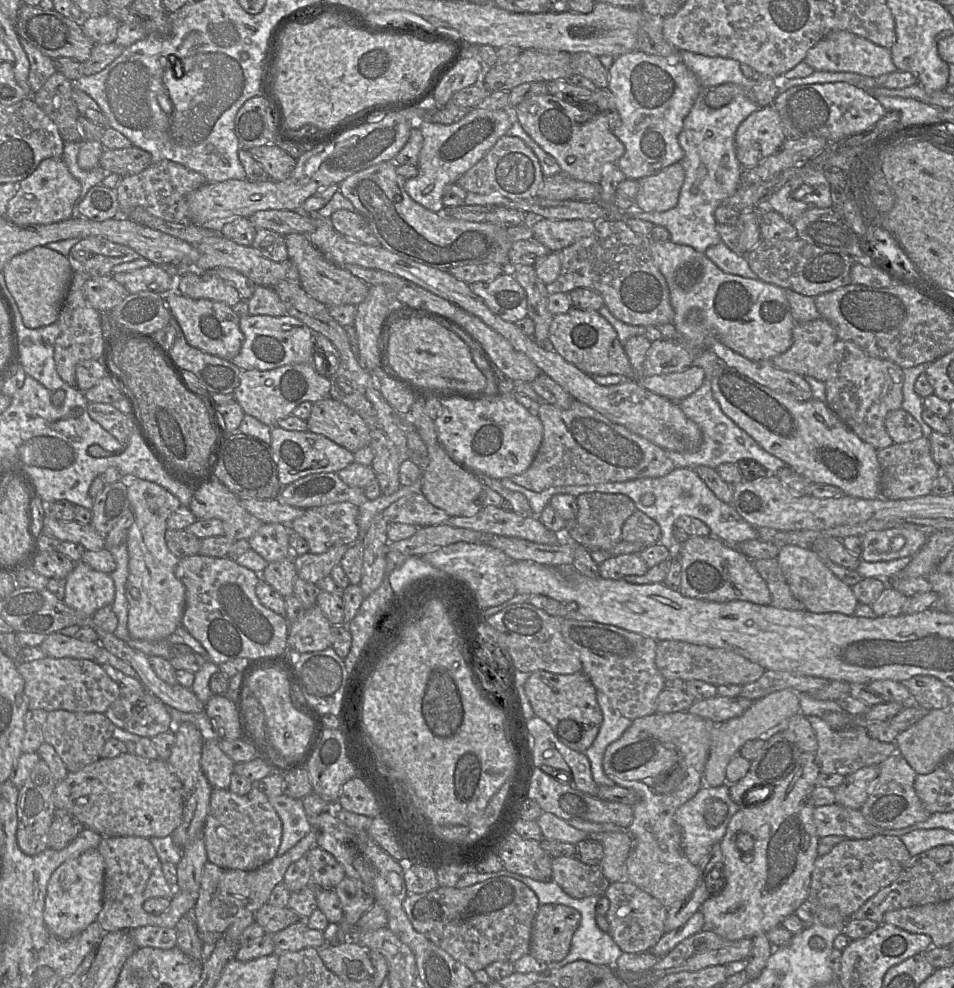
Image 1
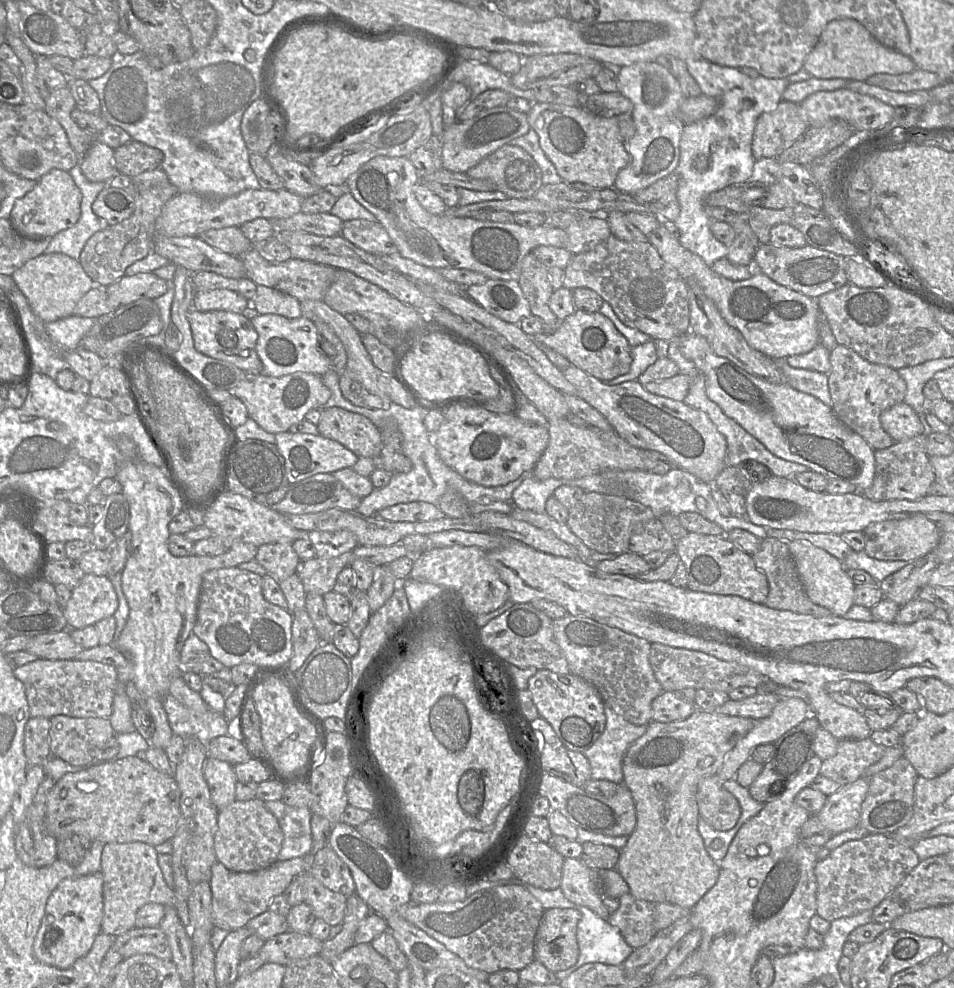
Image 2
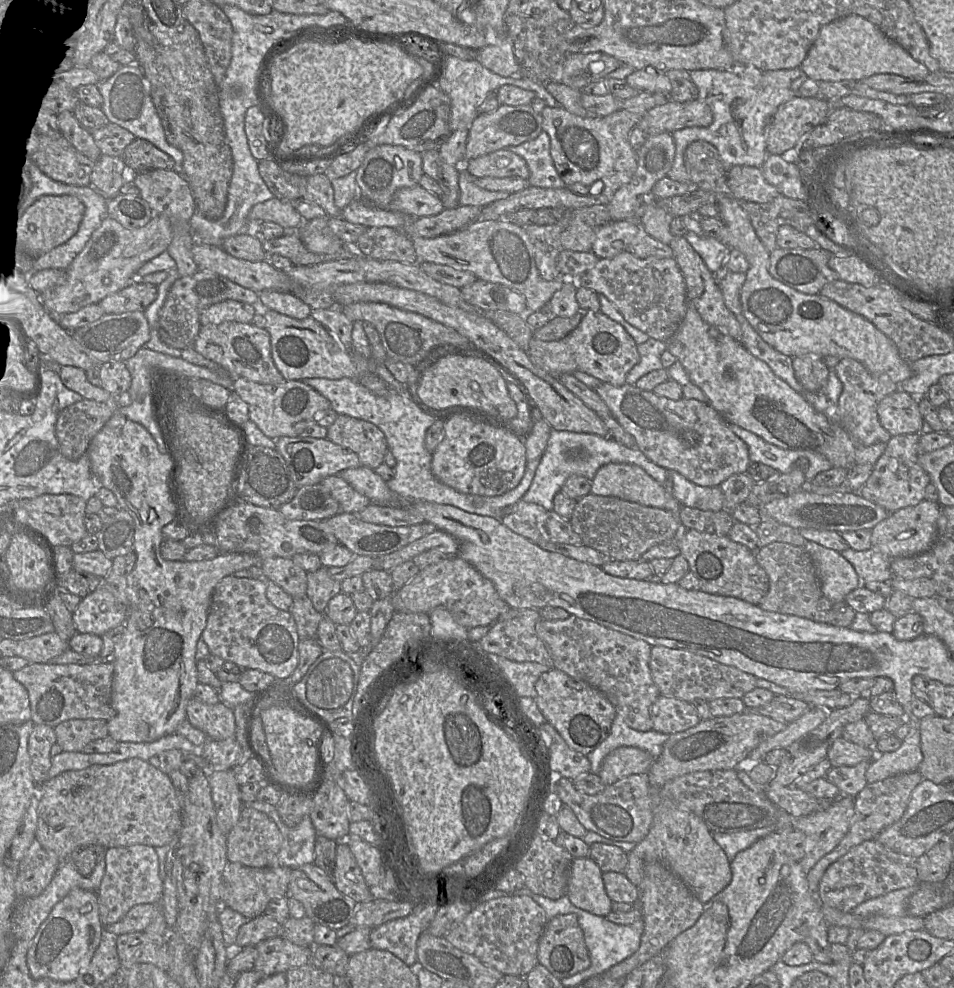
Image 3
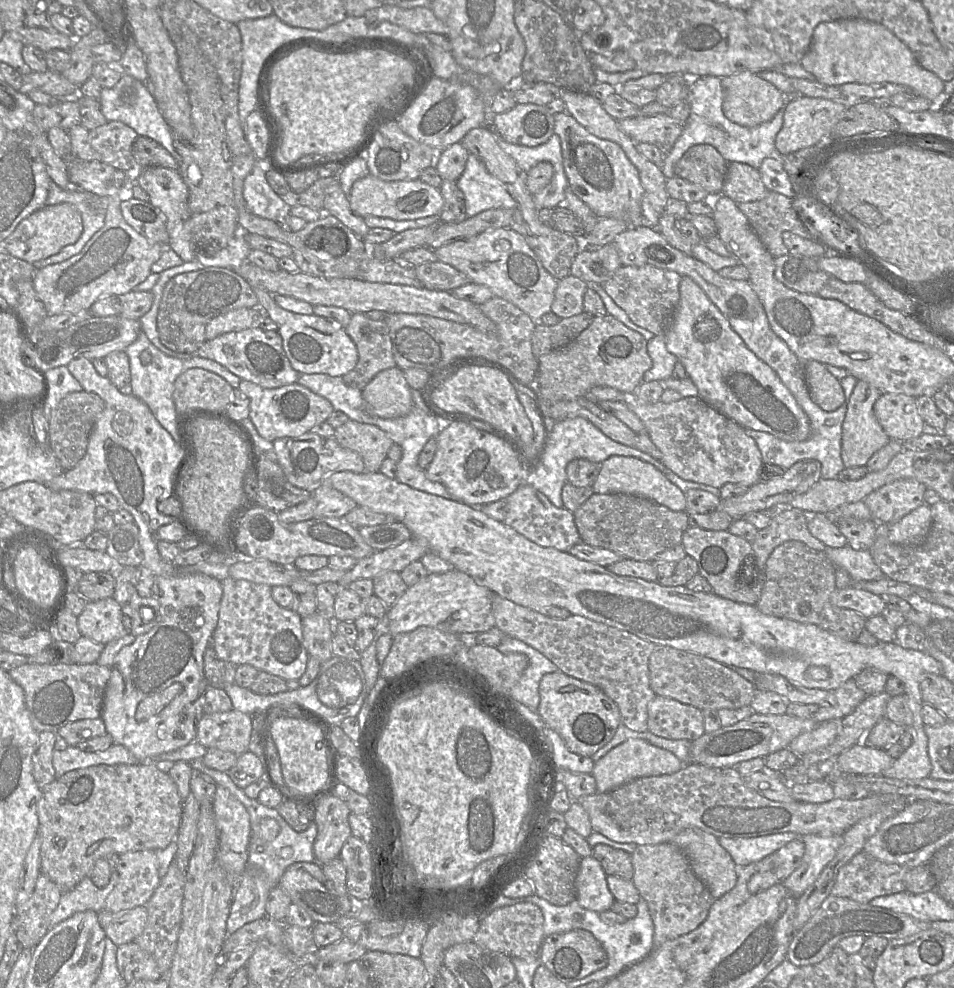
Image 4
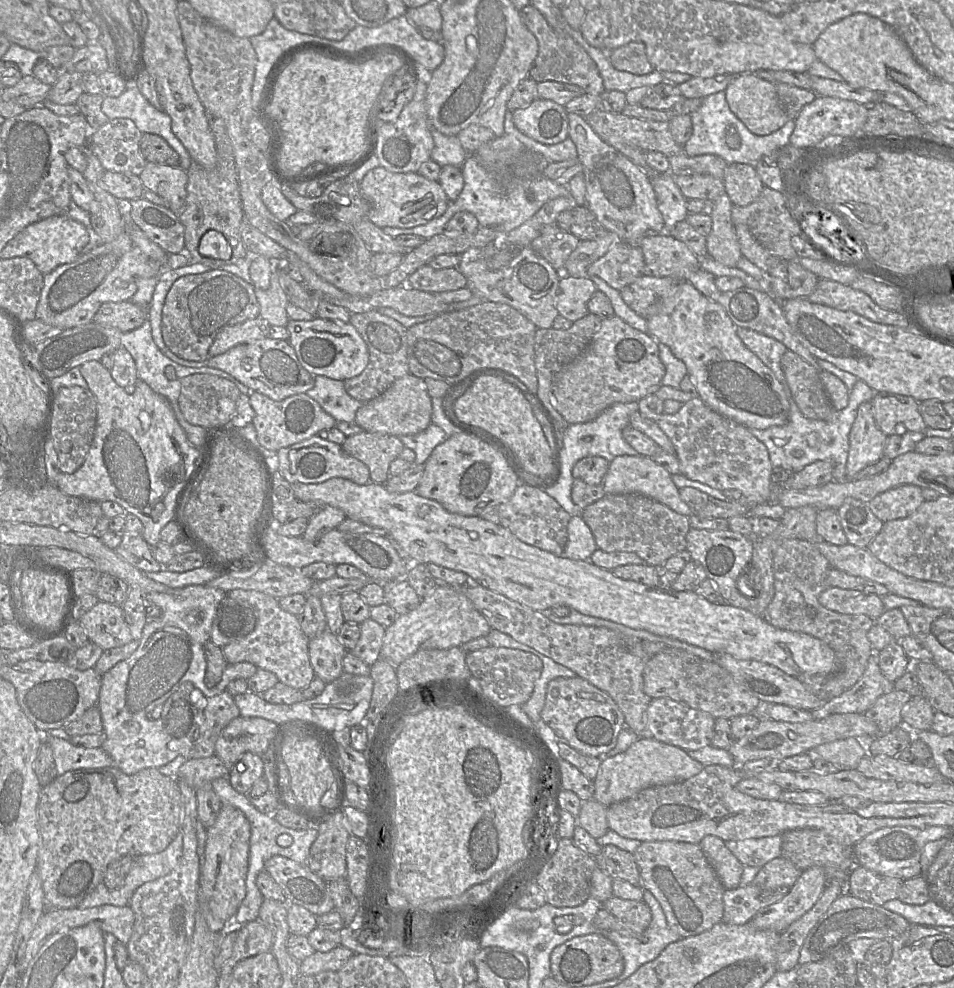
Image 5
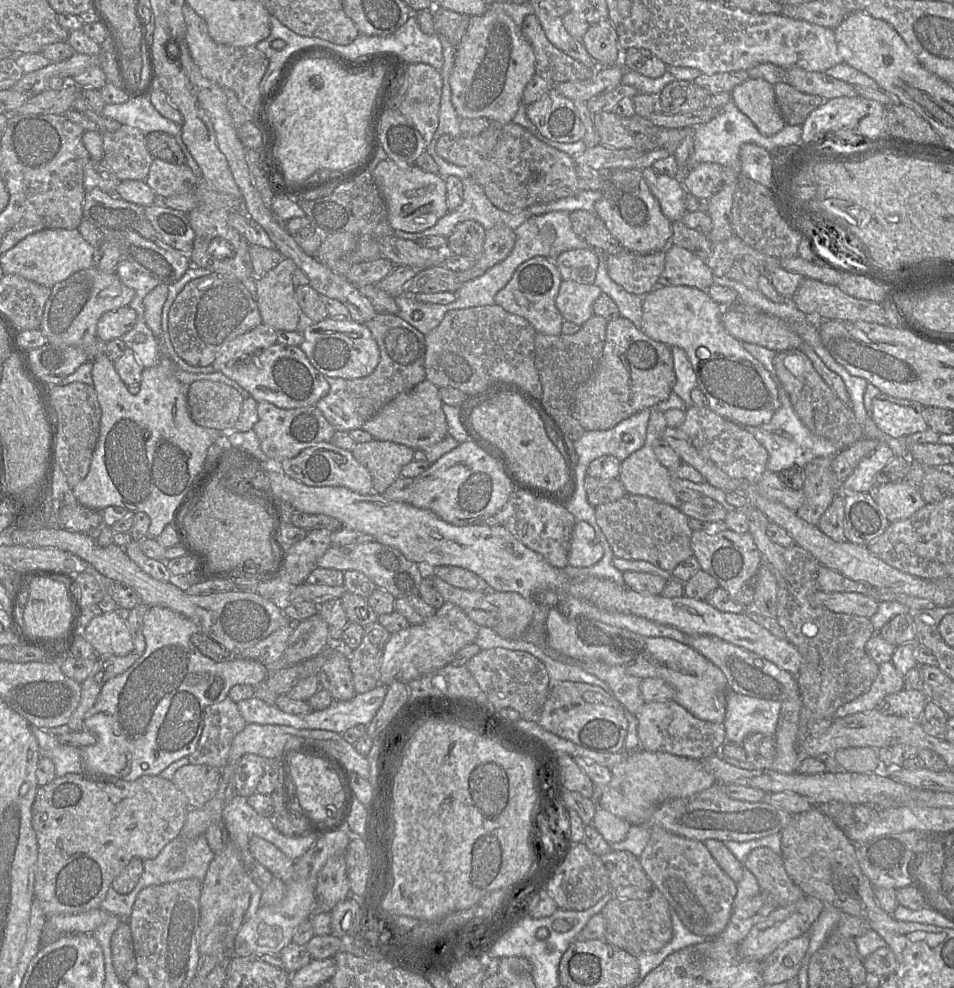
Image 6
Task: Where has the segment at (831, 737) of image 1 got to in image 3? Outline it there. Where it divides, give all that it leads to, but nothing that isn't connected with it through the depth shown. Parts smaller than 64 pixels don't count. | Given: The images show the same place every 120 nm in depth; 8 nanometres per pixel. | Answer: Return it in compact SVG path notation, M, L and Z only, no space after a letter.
M865 760L855 766L831 767L825 777L838 787L841 795L855 797L868 783L865 773L870 762Z

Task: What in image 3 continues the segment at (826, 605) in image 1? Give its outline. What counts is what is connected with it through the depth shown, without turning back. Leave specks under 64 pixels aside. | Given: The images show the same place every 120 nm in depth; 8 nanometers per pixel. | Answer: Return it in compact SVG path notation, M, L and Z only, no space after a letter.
M807 541L803 547L811 556L827 599L842 602L848 593L862 585L854 567L839 552L813 541Z

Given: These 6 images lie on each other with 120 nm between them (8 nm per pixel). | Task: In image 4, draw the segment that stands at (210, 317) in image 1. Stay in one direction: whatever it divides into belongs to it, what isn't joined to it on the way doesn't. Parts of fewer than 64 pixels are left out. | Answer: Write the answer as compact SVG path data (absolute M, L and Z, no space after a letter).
M249 328L225 333L205 341L195 353L196 356L218 362L241 379L264 388L279 388L297 383L299 378L299 373L291 366L283 350L282 338L277 331Z

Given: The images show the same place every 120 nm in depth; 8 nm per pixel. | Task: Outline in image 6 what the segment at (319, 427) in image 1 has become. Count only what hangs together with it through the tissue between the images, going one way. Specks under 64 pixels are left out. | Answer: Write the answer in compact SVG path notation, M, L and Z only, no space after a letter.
M376 439L356 443L351 453L371 473L373 492L378 494L383 494L401 476L401 469L414 460L411 447Z

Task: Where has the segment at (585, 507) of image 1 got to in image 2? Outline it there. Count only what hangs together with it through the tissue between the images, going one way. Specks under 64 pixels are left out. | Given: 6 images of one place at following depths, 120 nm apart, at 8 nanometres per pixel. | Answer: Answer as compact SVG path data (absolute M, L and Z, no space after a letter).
M586 492L578 503L569 509L567 526L592 551L603 554L620 555L629 551L630 537L637 525L656 518L652 510L631 498L618 495Z

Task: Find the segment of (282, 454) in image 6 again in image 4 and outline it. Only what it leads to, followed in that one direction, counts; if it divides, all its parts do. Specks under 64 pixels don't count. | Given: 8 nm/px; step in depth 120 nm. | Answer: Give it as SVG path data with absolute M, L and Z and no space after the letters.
M242 379L238 389L250 401L249 418L259 435L270 442L279 438L301 436L311 431L315 425L326 422L334 411L327 399L313 393L298 382L279 388L264 388Z

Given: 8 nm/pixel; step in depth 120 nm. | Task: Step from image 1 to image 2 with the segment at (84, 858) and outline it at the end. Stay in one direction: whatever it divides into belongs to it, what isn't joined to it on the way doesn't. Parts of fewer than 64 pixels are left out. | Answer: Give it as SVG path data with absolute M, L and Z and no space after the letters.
M101 872L62 880L47 900L45 915L33 944L36 960L59 969L68 969L85 956L102 931L103 907Z

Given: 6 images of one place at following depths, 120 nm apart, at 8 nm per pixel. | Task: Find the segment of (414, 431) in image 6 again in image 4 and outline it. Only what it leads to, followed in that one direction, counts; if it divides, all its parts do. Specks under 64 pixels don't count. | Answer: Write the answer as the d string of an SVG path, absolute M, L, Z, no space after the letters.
M399 367L379 372L362 390L365 411L392 419L407 415L413 407L412 389Z

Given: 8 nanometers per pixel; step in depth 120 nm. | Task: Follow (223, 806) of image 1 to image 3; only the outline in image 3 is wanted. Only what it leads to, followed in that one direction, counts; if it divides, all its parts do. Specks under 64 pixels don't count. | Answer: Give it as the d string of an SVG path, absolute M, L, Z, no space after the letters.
M243 805L239 821L226 835L227 859L248 867L270 867L281 844L276 823L266 813Z

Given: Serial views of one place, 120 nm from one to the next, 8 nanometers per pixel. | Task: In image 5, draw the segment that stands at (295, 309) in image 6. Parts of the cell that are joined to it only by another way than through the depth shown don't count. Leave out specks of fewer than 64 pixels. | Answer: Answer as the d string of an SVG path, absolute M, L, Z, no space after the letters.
M278 268L271 274L270 287L266 290L255 289L255 295L260 307L260 317L270 326L286 327L290 320L286 311L289 300L280 285Z

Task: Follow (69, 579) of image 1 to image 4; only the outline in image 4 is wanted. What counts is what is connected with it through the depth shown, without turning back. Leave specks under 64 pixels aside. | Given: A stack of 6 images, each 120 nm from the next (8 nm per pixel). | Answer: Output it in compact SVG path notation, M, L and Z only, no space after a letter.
M112 597L88 602L77 623L82 636L102 644L129 634L123 624L121 607Z

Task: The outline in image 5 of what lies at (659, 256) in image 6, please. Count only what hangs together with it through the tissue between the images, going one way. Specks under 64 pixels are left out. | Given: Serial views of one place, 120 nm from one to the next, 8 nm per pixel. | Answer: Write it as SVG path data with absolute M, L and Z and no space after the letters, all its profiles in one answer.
M618 241L607 253L592 263L587 276L597 276L620 291L643 275L644 256L638 245Z

